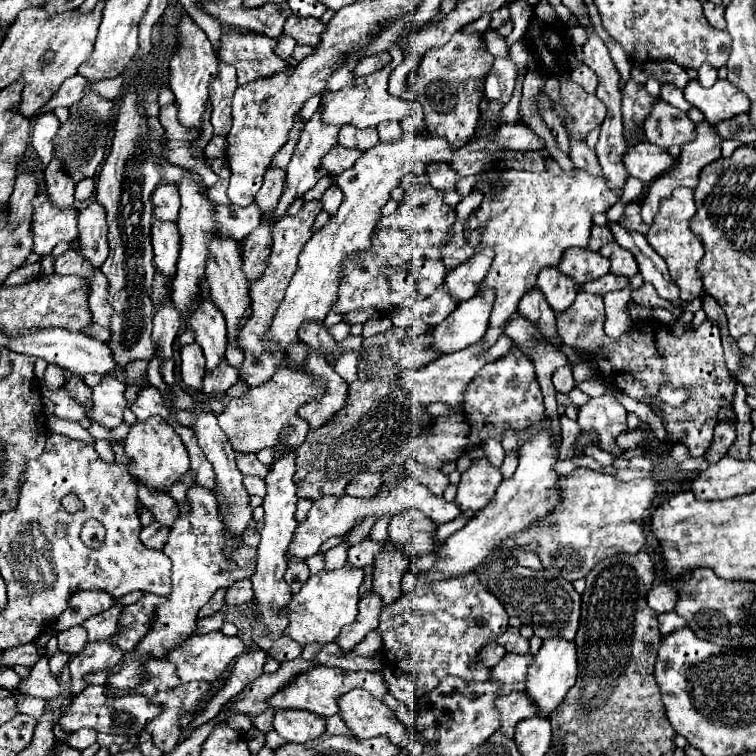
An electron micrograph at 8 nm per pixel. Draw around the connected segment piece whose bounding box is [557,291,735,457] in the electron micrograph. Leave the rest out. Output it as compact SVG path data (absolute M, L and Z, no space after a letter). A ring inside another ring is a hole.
M579 291L573 307L557 315L557 333L565 345L573 347L581 355L591 357L591 367L601 373L607 385L639 403L657 407L663 413L667 443L683 443L691 457L701 457L711 445L717 411L723 405L731 405L735 393L735 381L723 359L719 327L705 319L697 329L687 331L681 337L673 337L669 325L655 321L653 331L653 321L647 321L633 323L631 333L623 333L619 339L609 339L603 333L603 323L603 297ZM665 383L673 385L675 389L687 389L689 399L679 407L663 403L659 399L659 389Z

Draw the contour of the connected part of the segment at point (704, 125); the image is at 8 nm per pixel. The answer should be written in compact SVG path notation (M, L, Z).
M701 121L701 123L697 125L697 139L681 147L681 155L679 155L677 163L671 167L671 171L667 171L667 173L661 175L659 179L655 179L655 183L649 185L649 191L647 191L647 195L645 195L645 199L643 199L643 205L641 205L641 217L643 217L643 221L645 221L645 223L651 223L651 221L653 221L653 217L657 215L657 209L659 209L661 199L665 199L667 195L671 195L673 189L677 189L677 187L695 189L695 187L697 187L697 181L699 181L699 171L701 171L705 165L709 165L709 163L713 163L715 159L719 159L719 157L721 157L721 137L717 135L717 129L715 129L711 123Z

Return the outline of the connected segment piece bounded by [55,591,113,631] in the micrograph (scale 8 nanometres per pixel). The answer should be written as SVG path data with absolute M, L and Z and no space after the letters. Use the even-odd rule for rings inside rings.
M77 591L73 597L79 597L79 599L69 601L69 607L55 621L55 631L65 631L73 625L79 625L81 621L93 615L99 615L113 605L111 595L101 591Z

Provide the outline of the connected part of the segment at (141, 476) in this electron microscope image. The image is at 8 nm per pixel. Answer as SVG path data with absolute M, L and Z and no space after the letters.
M149 417L131 427L125 439L125 455L129 459L129 475L149 491L169 491L171 485L189 471L187 449L183 447L181 437L161 417Z

